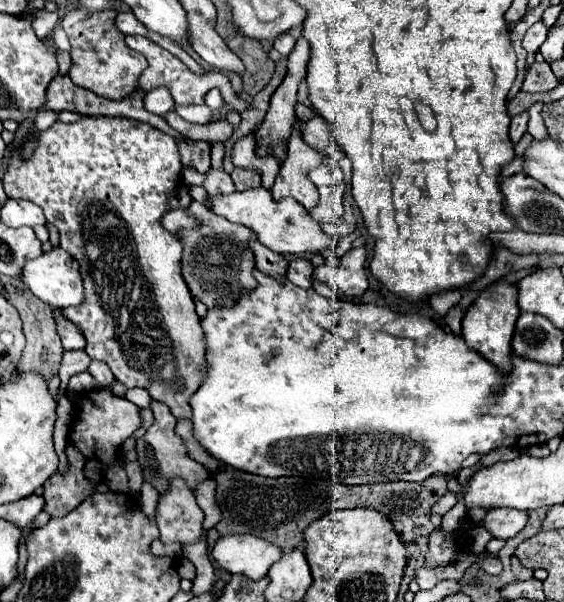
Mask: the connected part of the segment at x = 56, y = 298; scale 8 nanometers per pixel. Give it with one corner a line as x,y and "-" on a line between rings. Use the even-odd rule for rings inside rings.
53,248
51,252
29,260
23,268
23,284
51,308
79,306
79,302
83,302
83,280
79,274
79,262
75,262
75,258
71,258
71,254
67,254
63,248

